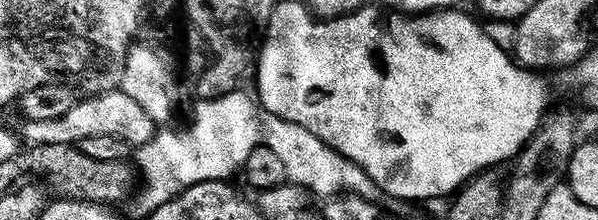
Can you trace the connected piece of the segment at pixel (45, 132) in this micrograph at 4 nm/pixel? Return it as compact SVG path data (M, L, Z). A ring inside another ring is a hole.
M117 88L105 94L81 97L62 116L54 120L28 120L23 123L25 143L31 145L78 144L86 136L118 136L118 140L128 143L129 147L145 146L156 135L157 123L153 122L146 111L135 100L130 100L123 90Z

